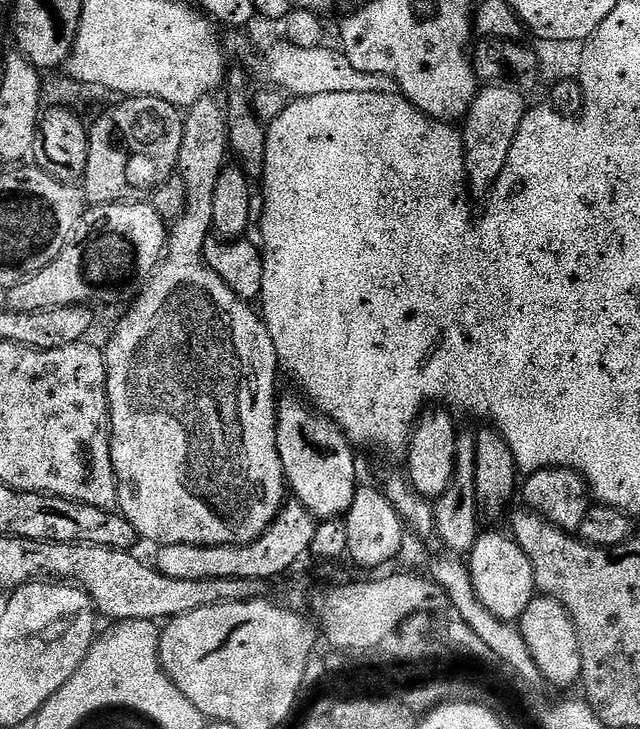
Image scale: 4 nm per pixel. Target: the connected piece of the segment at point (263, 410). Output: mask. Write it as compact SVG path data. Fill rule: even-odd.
M153 273L141 288L139 295L129 305L124 318L115 328L108 340L108 348L103 349L104 365L106 366L106 390L108 391L108 426L112 438L112 465L116 475L116 499L118 501L119 515L134 526L137 537L141 541L153 540L153 545L166 544L193 544L203 548L226 546L227 544L249 544L258 539L268 529L269 524L275 520L281 508L286 503L286 481L282 462L278 454L276 441L276 410L278 395L276 396L276 372L278 361L276 347L270 338L268 328L258 315L257 309L251 303L234 294L225 284L225 280L206 280L206 284L196 286L176 286L176 278L172 274L156 276ZM208 296L216 302L224 320L230 324L234 316L232 328L224 328L220 324L220 316L216 312L208 314L194 314L198 308L198 298L208 302Z

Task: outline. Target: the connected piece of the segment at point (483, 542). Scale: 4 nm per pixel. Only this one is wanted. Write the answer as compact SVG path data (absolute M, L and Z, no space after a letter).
M481 531L472 545L470 555L466 560L468 571L472 573L472 585L486 610L500 620L519 621L520 615L530 606L537 595L538 589L532 560L526 558L519 544L511 535L503 536L500 532Z

